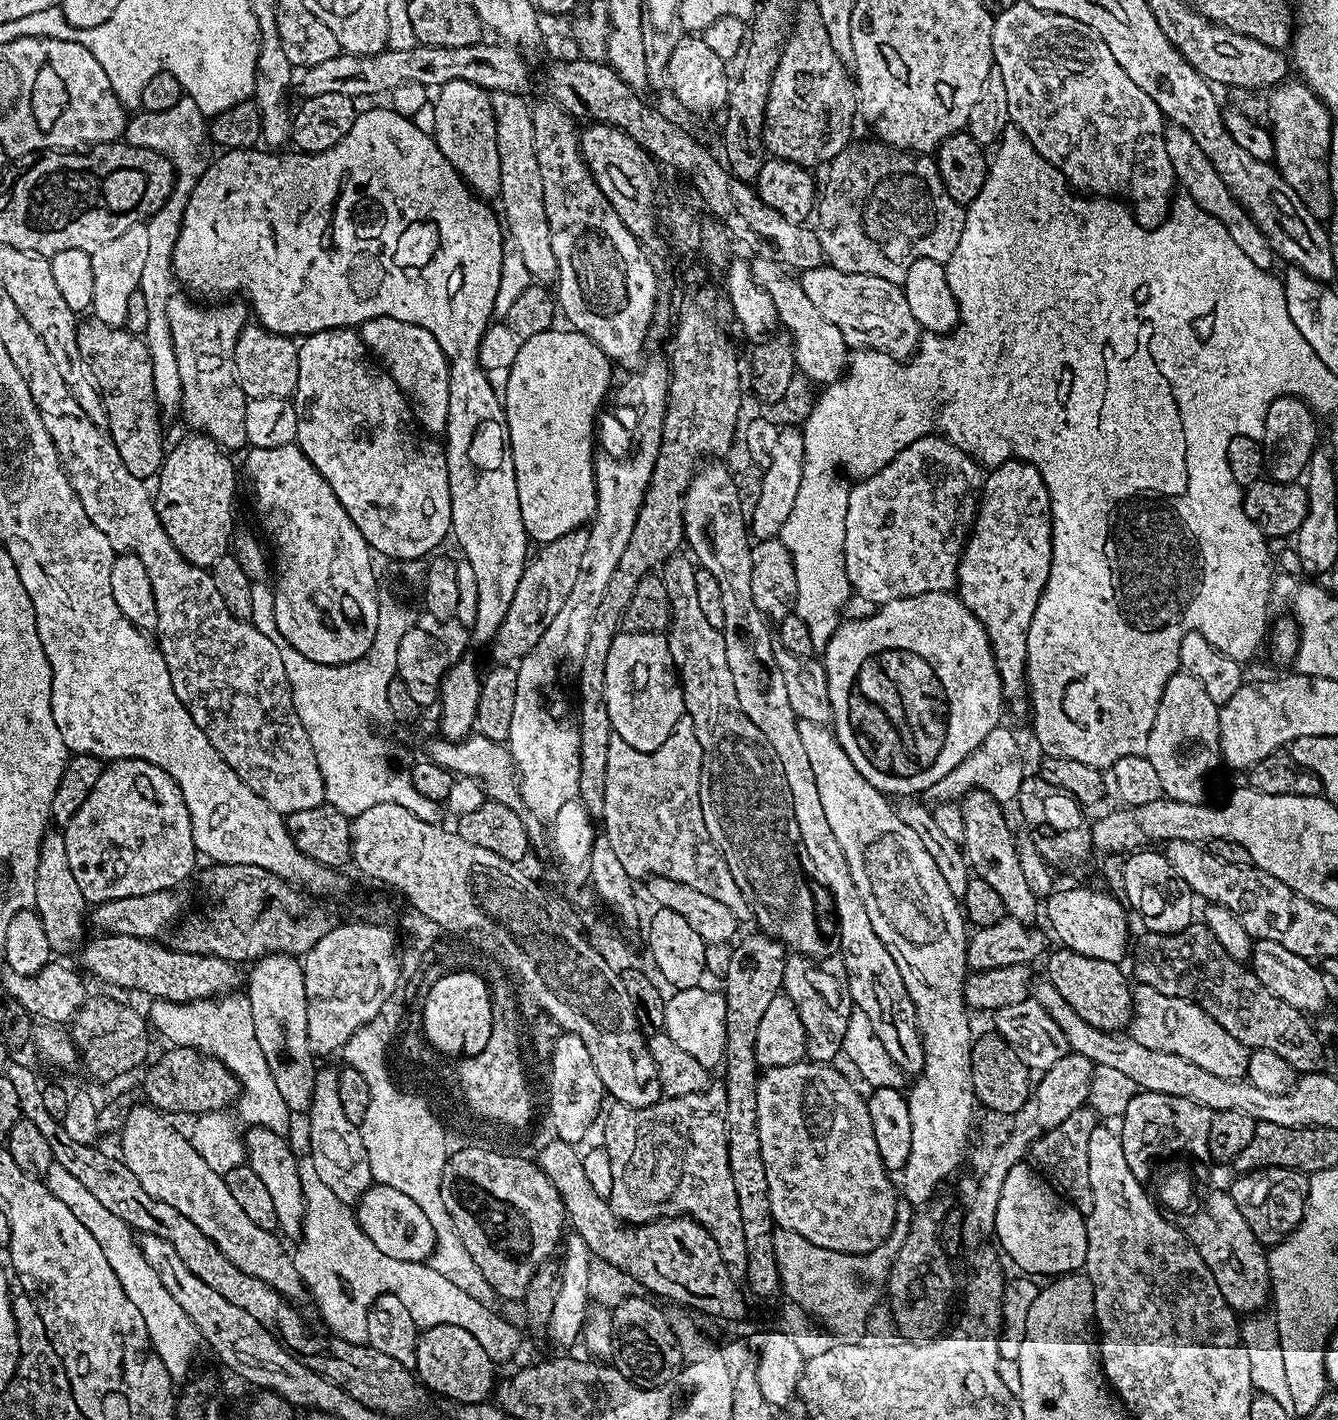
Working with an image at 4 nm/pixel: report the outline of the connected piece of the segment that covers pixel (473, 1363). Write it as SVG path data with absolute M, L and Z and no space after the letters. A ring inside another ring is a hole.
M434 1326L425 1328L417 1338L417 1360L415 1373L421 1384L429 1393L445 1396L448 1400L456 1400L461 1404L482 1404L493 1395L497 1365L482 1350L478 1338L470 1334L470 1330L462 1330L462 1326Z

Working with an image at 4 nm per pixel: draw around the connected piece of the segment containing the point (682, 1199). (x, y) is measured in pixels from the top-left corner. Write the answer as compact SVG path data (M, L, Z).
M712 1082L703 1092L698 1094L686 1094L685 1096L670 1096L661 1098L656 1104L648 1105L645 1108L631 1108L628 1105L613 1103L612 1109L607 1109L605 1120L605 1144L604 1153L610 1158L610 1174L612 1175L612 1194L610 1203L614 1214L624 1222L647 1222L661 1219L660 1204L668 1204L668 1212L672 1214L683 1214L692 1217L696 1223L702 1225L704 1231L711 1236L720 1251L720 1257L729 1266L738 1266L745 1263L742 1223L738 1214L738 1201L734 1194L733 1179L730 1176L730 1162L727 1160L727 1138L726 1138L726 1104L727 1094L724 1092L723 1083Z

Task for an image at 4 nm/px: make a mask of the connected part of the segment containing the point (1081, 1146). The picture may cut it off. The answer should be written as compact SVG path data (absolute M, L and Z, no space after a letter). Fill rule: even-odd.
M1082 1107L1064 1124L1051 1128L1041 1134L1030 1149L1030 1160L1041 1176L1064 1197L1068 1203L1075 1206L1085 1218L1094 1210L1094 1194L1090 1190L1090 1134L1098 1127L1096 1111L1090 1107Z

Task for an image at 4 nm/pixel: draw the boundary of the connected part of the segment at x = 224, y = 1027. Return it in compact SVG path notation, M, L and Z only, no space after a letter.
M228 994L223 998L195 1000L192 1004L152 1000L150 1006L152 1009L146 1012L147 1019L155 1031L157 1028L169 1040L169 1045L195 1048L205 1056L221 1060L236 1075L242 1089L238 1097L238 1109L245 1125L269 1128L279 1134L287 1133L290 1111L274 1084L266 1057L258 1046L247 995Z

